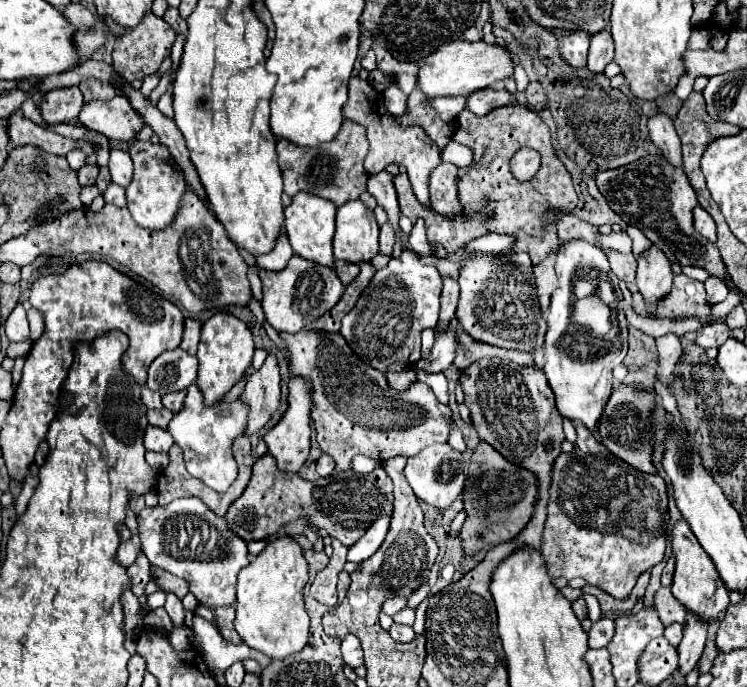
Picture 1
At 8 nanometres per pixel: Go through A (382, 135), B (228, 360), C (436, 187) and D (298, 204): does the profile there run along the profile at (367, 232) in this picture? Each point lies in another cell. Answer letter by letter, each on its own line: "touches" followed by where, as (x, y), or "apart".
A: apart
B: apart
C: apart
D: touches (334, 234)

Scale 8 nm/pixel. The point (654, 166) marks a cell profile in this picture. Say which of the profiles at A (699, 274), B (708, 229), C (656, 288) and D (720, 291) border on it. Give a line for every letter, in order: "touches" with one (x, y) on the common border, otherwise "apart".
A: touches (699, 266)
B: touches (696, 230)
C: touches (662, 251)
D: touches (718, 276)

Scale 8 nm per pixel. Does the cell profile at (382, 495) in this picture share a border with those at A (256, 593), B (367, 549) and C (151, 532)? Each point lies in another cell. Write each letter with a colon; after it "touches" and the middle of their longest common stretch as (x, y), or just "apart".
A: touches (273, 536)
B: touches (368, 528)
C: touches (232, 531)

